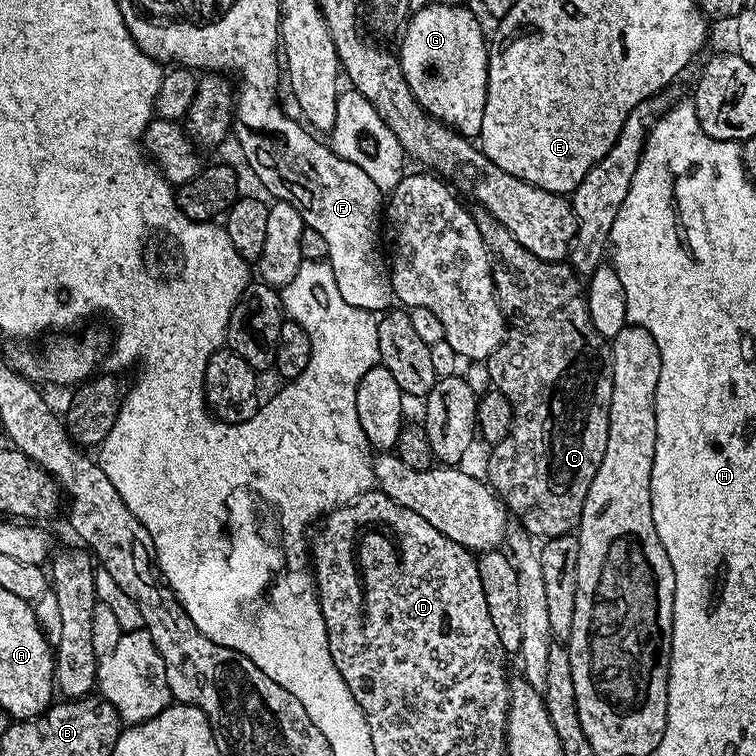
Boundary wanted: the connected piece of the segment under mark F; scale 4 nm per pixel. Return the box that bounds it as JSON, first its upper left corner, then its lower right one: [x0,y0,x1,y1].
[234,111,393,314]

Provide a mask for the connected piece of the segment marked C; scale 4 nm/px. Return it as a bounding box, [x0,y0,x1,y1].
[471,207,614,538]

